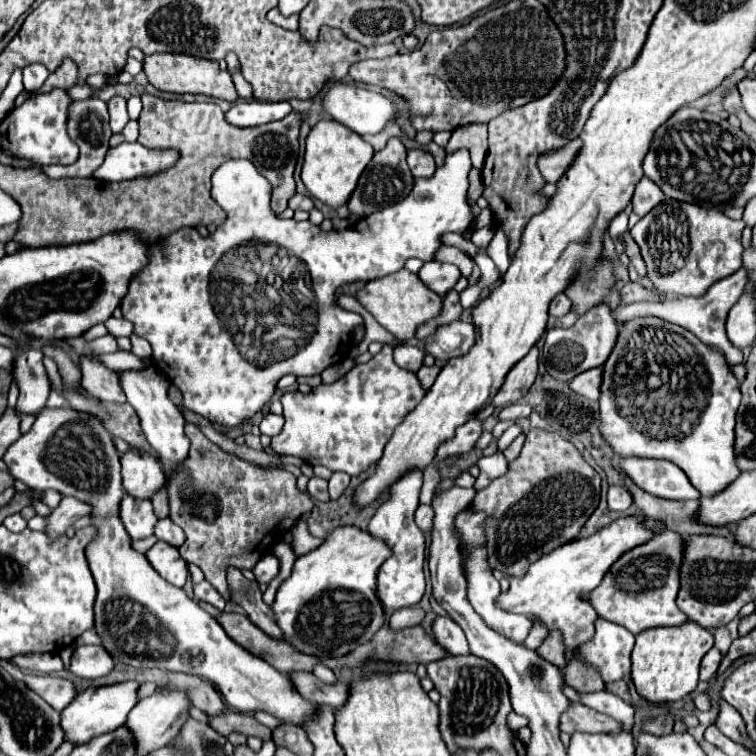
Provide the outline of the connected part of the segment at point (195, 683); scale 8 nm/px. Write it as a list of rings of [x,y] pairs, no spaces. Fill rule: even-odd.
[[[171,672],[169,674],[169,684],[179,684],[179,688],[187,688],[195,708],[203,710],[209,716],[219,716],[227,710],[227,706],[225,706],[221,694],[217,692],[217,688],[211,686],[209,682],[201,680],[201,678]]]

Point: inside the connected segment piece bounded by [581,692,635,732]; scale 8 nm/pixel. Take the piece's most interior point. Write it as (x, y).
(610, 704)

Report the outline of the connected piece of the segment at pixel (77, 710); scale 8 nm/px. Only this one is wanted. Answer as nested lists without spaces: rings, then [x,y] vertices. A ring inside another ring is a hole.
[[[131,680],[131,682],[119,682],[119,684],[111,684],[111,686],[99,686],[99,688],[89,686],[87,690],[79,692],[79,696],[73,700],[73,704],[61,712],[63,730],[67,732],[67,740],[75,742],[75,744],[85,744],[87,740],[91,740],[95,736],[107,734],[107,732],[123,726],[129,712],[133,710],[133,706],[139,702],[137,700],[139,686],[141,686],[141,682]]]

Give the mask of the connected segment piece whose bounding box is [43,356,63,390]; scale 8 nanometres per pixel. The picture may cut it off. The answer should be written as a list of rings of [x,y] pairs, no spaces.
[[[47,356],[43,358],[43,364],[45,364],[45,368],[47,368],[47,374],[49,374],[53,386],[55,386],[57,390],[61,390],[61,388],[63,388],[63,382],[61,382],[61,376],[59,376],[59,372],[57,372],[57,364],[55,364],[51,358],[47,358]]]

